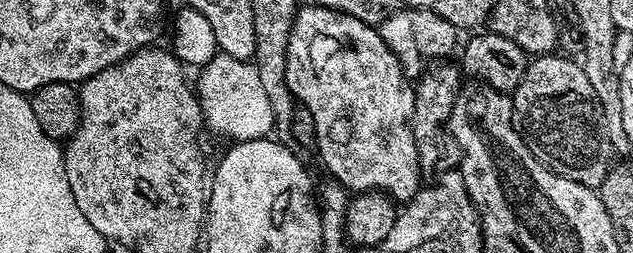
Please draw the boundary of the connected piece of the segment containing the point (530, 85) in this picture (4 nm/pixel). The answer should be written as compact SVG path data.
M538 55L527 64L524 79L512 90L514 102L514 127L526 141L534 158L544 163L556 175L564 175L576 183L584 183L584 187L598 190L604 183L604 175L612 168L610 161L611 130L606 127L606 120L600 107L600 99L596 99L596 91L592 91L592 83L588 83L588 75L584 75L581 64L566 55Z

